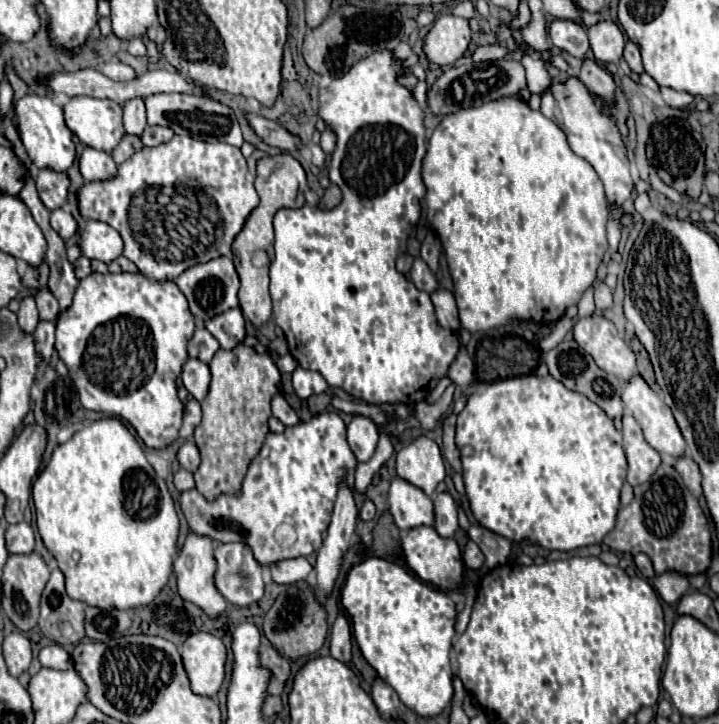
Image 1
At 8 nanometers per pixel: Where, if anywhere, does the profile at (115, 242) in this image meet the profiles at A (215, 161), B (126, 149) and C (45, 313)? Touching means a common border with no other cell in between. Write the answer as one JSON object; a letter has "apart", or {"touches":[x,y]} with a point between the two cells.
{"A":{"touches":[113,228]},"B":"apart","C":"apart"}

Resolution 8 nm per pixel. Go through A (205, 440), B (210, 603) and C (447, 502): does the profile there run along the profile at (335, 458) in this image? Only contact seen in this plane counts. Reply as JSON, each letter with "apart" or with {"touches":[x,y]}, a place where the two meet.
{"A":{"touches":[242,480]},"B":{"touches":[204,535]},"C":"apart"}

